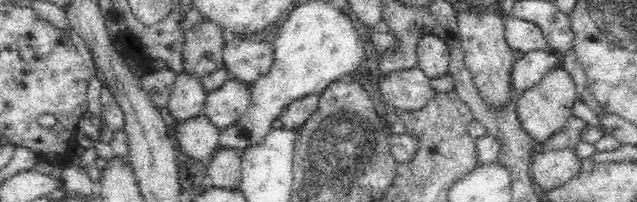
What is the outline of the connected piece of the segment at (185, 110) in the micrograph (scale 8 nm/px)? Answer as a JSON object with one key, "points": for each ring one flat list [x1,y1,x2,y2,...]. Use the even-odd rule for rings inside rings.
{"points":[[181,70,172,87,168,110,177,122,200,115,205,107,207,92,201,78]]}

